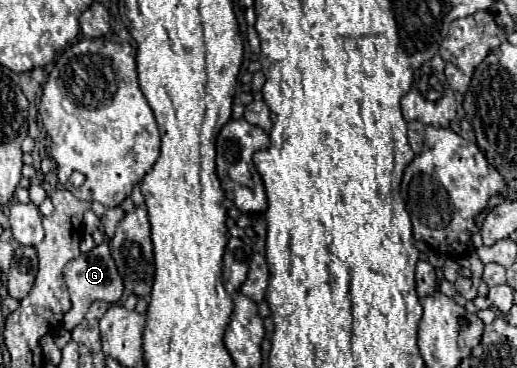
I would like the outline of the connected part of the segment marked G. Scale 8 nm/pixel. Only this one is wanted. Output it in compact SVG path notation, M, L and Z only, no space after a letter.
M107 242L95 246L91 252L87 254L81 254L79 258L71 260L65 270L63 270L63 276L65 276L65 284L69 288L69 294L71 294L71 310L63 316L63 328L65 330L73 330L77 324L81 324L87 308L91 306L91 302L95 300L103 300L103 302L119 302L121 294L123 294L123 280L117 272L117 266L115 266L115 260L109 252L109 246Z

